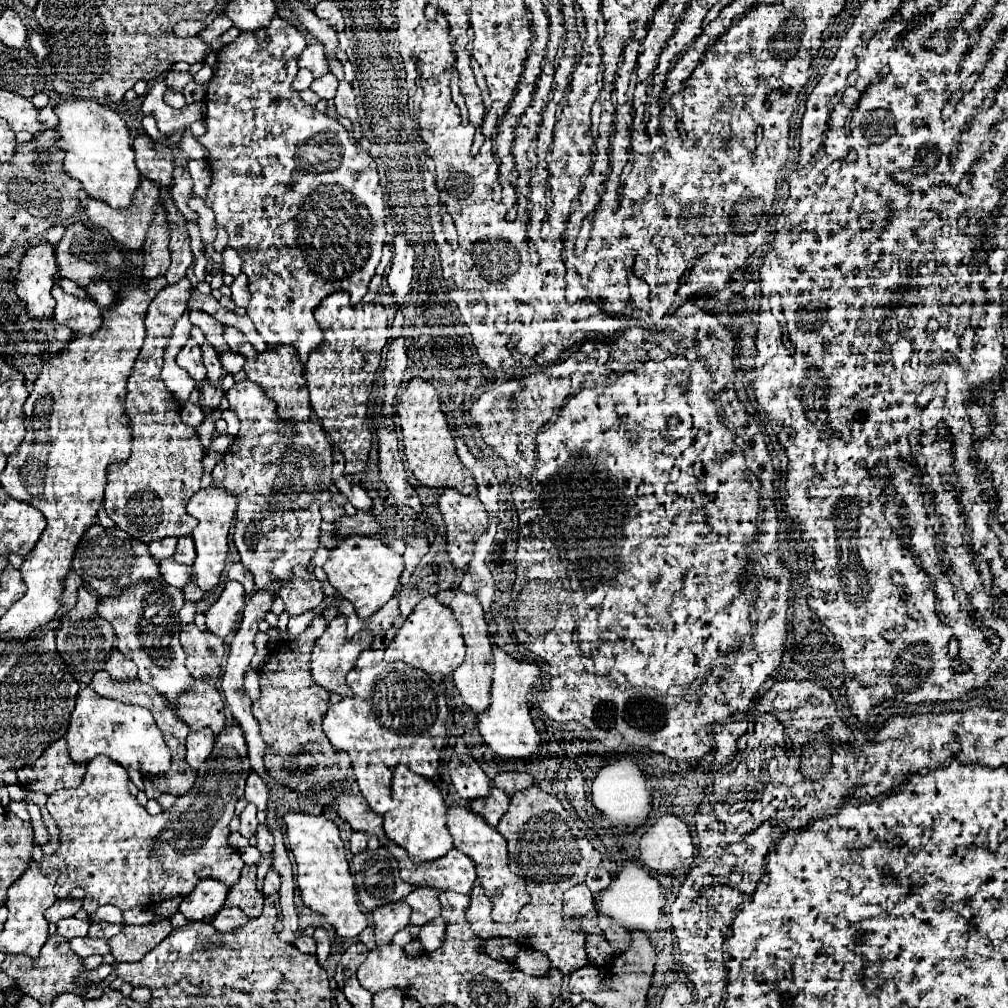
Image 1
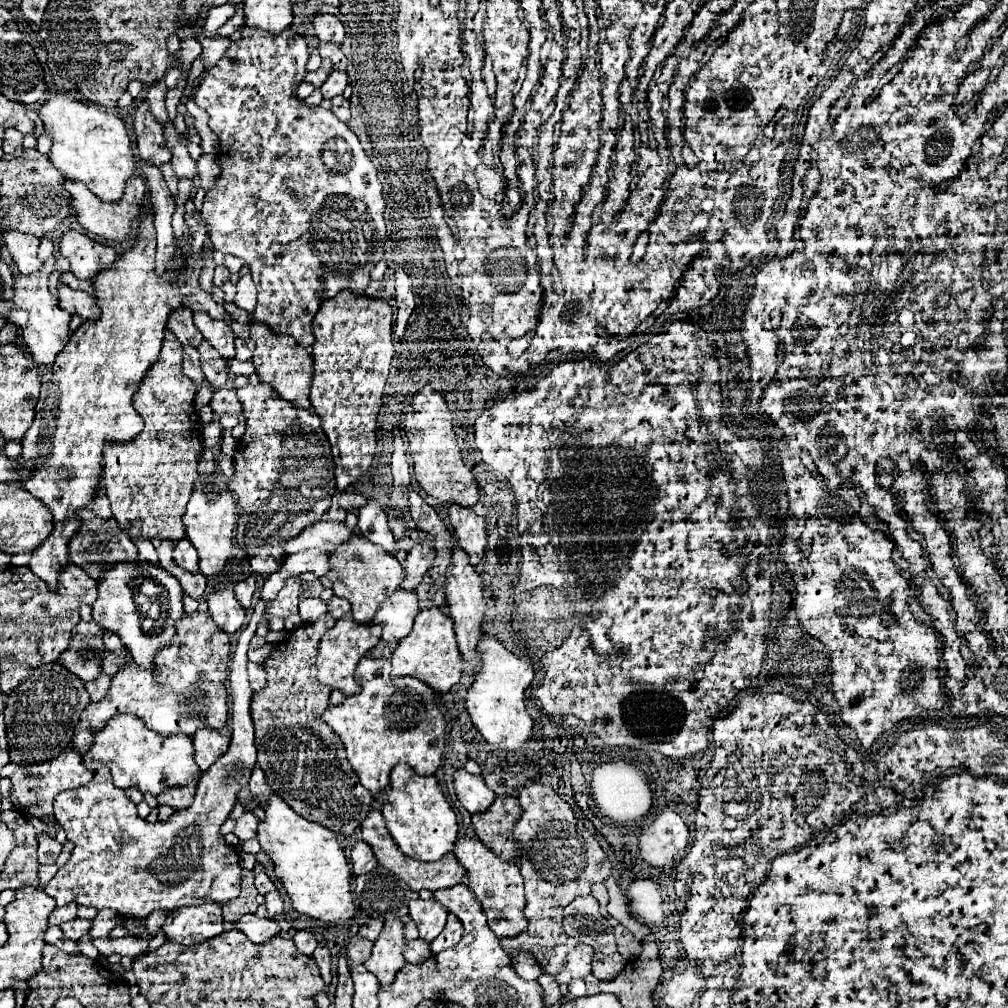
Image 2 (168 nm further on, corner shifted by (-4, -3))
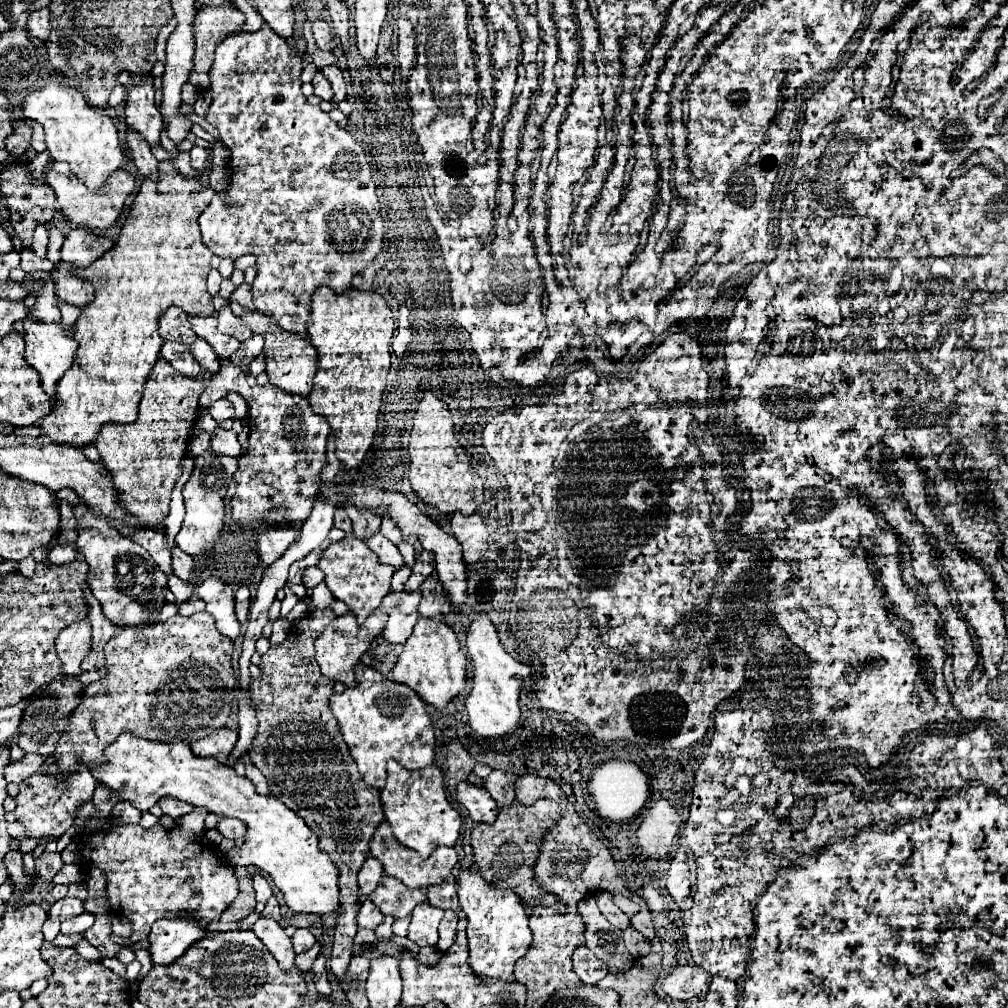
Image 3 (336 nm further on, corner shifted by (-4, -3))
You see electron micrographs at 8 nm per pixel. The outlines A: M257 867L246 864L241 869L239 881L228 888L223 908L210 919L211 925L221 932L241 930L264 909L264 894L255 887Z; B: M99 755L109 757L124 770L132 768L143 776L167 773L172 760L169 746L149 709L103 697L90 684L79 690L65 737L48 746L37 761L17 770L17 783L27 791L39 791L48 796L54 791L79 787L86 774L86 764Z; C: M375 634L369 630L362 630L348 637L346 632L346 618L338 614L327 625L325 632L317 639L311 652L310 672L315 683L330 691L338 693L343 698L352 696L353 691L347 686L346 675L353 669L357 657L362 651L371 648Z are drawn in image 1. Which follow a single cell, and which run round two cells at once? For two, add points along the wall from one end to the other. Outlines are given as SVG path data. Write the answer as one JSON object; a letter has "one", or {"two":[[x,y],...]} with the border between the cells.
{"A":{"two":[[223,906],[236,906],[250,919]]},"B":{"two":[[64,737],[69,757],[75,762],[85,764]]},"C":"one"}

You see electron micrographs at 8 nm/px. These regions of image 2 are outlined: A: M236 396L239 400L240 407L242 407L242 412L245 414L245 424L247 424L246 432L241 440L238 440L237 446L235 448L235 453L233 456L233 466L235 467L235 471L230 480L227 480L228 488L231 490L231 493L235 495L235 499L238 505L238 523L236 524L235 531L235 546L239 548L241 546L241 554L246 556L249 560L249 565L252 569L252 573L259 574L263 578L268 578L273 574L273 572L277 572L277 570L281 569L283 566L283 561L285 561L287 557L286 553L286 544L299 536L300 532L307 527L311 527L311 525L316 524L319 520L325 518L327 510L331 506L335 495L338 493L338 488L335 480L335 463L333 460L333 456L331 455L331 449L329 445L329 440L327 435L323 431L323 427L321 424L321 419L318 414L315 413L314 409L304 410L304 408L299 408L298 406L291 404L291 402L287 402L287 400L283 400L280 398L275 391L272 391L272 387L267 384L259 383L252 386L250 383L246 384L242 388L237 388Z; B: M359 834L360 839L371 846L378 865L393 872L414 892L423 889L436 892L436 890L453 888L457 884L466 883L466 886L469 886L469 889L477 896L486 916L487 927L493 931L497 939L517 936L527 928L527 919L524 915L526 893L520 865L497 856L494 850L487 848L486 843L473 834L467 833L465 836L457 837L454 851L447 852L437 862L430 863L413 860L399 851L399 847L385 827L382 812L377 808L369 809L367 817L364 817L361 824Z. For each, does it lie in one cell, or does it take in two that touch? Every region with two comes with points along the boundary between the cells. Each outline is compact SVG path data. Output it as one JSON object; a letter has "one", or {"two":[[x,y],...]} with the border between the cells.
{"A":"one","B":{"two":[[454,851],[454,856],[466,869],[466,882]]}}

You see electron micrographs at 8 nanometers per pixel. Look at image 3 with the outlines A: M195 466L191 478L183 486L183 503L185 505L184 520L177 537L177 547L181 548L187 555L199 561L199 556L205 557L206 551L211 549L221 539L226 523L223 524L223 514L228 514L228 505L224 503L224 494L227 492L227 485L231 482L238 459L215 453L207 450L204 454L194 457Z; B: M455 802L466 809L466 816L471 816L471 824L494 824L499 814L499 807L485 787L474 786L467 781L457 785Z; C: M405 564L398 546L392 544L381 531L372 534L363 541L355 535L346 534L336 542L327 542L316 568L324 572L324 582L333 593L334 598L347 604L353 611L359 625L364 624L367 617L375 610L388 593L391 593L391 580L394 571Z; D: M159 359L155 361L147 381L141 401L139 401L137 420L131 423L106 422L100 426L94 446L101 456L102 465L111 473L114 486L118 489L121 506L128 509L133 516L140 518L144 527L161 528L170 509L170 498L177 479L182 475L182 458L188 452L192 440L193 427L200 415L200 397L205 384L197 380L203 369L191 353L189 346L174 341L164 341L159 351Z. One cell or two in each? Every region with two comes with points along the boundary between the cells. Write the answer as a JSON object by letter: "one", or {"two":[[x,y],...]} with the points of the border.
{"A":"one","B":"one","C":{"two":[[366,541],[366,545],[378,560],[381,563],[387,564],[393,571]]},"D":{"two":[[160,357],[164,358],[183,375],[196,378]]}}

